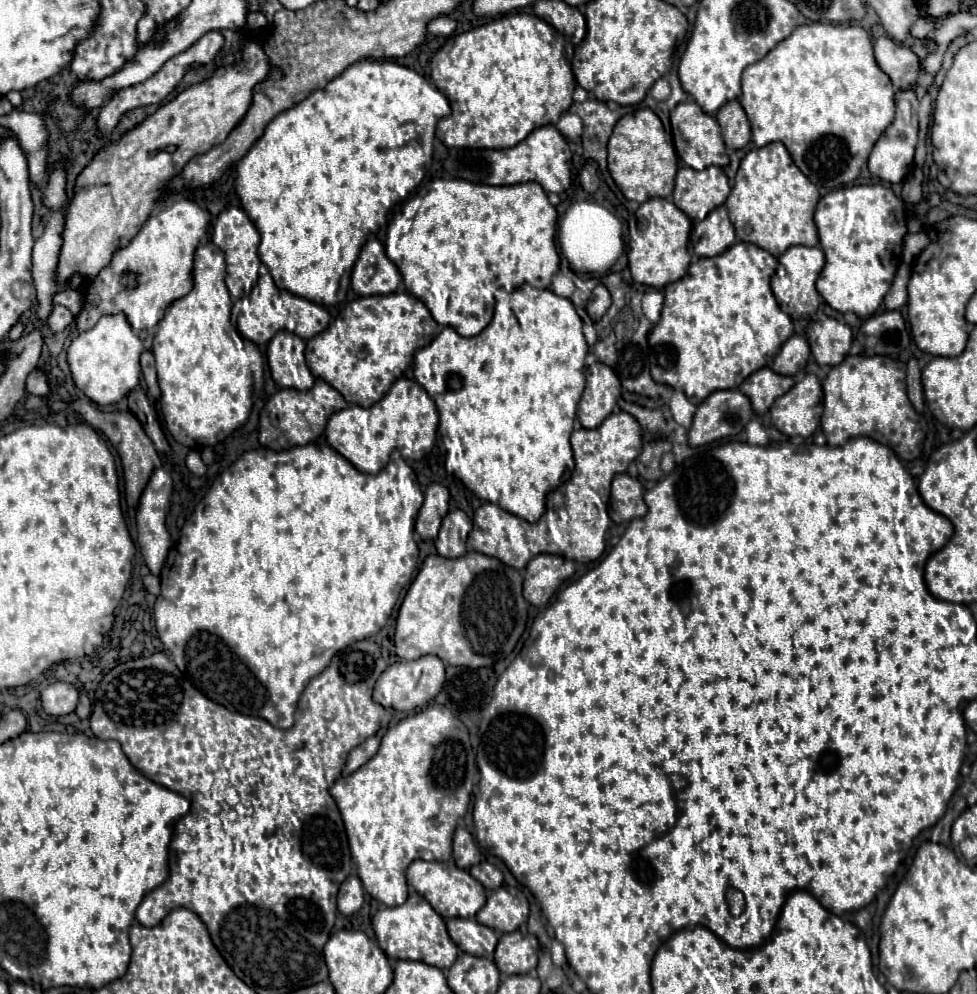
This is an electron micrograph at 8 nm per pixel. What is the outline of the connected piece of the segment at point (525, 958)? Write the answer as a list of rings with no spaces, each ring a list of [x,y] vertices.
[[[502,934],[496,946],[496,966],[502,974],[528,974],[536,966],[538,938],[532,934]]]

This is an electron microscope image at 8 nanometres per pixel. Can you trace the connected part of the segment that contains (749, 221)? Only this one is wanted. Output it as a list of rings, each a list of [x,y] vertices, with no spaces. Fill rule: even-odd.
[[[772,142],[764,148],[750,150],[742,158],[726,208],[740,242],[754,244],[778,258],[790,246],[818,244],[818,230],[814,224],[818,198],[818,188],[798,170],[786,146],[782,142]]]

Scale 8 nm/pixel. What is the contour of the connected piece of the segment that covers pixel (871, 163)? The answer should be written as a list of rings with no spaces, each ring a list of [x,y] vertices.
[[[914,90],[896,92],[896,118],[884,130],[884,134],[872,148],[872,154],[868,160],[868,170],[872,176],[878,176],[880,180],[886,180],[890,184],[898,184],[910,174],[910,170],[914,166],[914,150],[916,150],[916,142],[918,142],[918,112],[916,112],[916,108],[918,108],[918,98],[916,98]]]

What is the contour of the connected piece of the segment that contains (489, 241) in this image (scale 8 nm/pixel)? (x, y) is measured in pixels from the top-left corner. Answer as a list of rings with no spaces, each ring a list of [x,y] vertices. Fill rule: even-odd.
[[[437,178],[431,181],[426,196],[416,195],[395,206],[384,248],[388,258],[398,266],[406,290],[428,306],[438,324],[454,328],[460,336],[476,336],[492,320],[494,292],[498,288],[512,292],[520,288],[522,282],[536,288],[550,286],[550,278],[560,266],[555,243],[557,216],[556,208],[548,202],[538,182],[488,186],[468,180]]]

